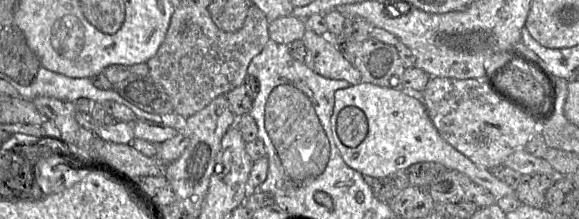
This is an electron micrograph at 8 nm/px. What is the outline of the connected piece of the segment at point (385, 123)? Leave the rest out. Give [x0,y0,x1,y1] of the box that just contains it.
[330,82,514,200]

